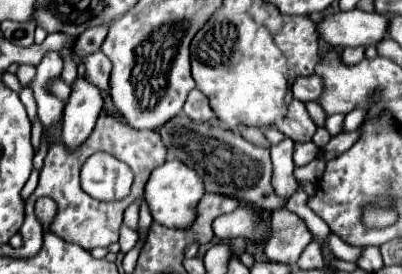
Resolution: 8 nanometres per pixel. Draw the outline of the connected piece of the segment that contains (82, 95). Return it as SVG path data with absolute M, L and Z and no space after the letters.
M78 77L72 87L72 95L66 101L60 135L60 141L66 145L68 151L76 151L90 137L100 111L102 111L100 89L94 89L94 85L86 81L86 77Z

